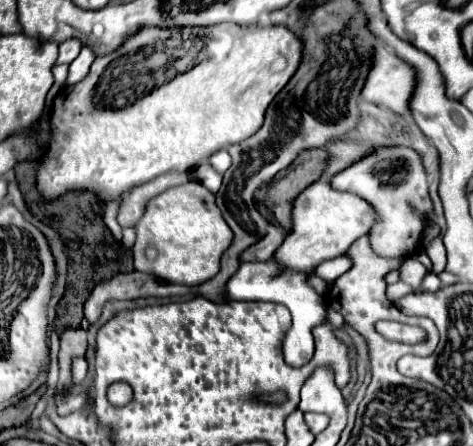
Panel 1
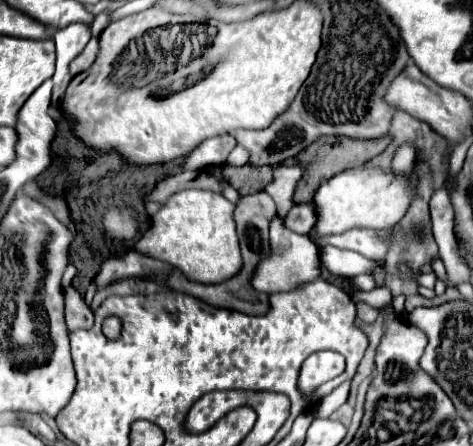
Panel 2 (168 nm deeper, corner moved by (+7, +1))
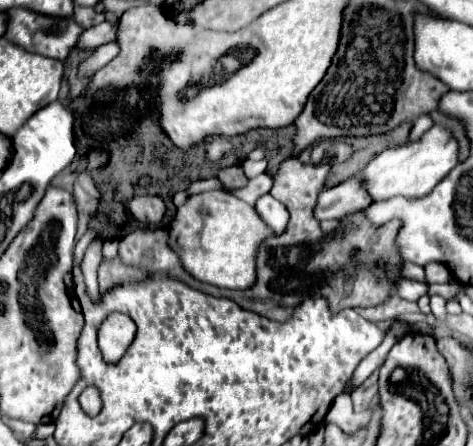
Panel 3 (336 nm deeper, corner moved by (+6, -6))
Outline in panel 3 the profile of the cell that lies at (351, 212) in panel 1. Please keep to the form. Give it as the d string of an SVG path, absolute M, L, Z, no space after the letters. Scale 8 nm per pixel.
M433 126L427 130L417 142L407 142L401 148L391 148L375 156L363 170L363 190L369 194L373 202L389 200L393 196L405 196L409 200L417 200L427 196L439 180L447 176L451 168L457 164L457 140L453 134L443 126Z

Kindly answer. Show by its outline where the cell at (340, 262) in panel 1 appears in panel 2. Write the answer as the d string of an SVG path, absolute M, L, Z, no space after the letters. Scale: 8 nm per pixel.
M320 247L320 259L324 261L330 273L336 273L336 275L342 273L348 277L356 277L360 273L372 273L374 267L378 265L376 261L370 261L352 251L342 251L338 247Z

